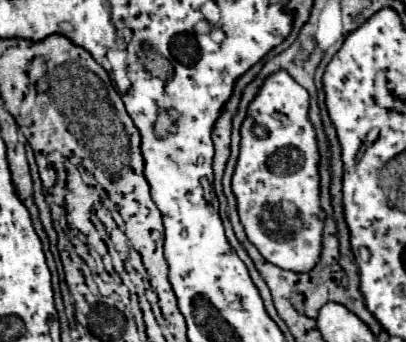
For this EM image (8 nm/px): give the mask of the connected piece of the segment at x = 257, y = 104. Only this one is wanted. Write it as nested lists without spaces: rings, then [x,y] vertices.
[[[286,70],[274,72],[266,78],[260,94],[248,106],[248,116],[242,124],[242,142],[236,172],[232,178],[232,190],[238,198],[238,212],[250,242],[260,254],[290,272],[304,274],[316,266],[322,250],[322,232],[326,212],[320,206],[320,152],[316,142],[316,130],[308,118],[310,94],[302,88]]]

